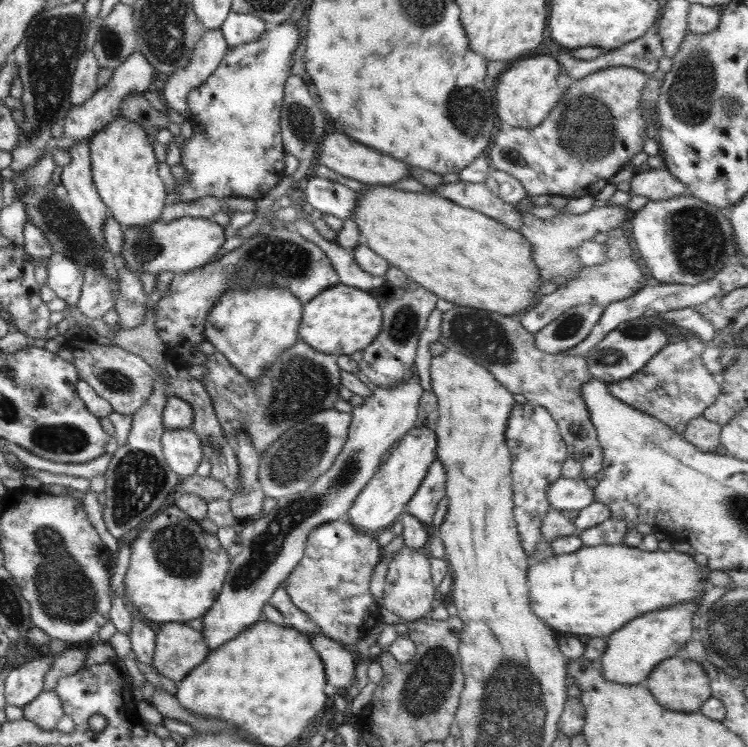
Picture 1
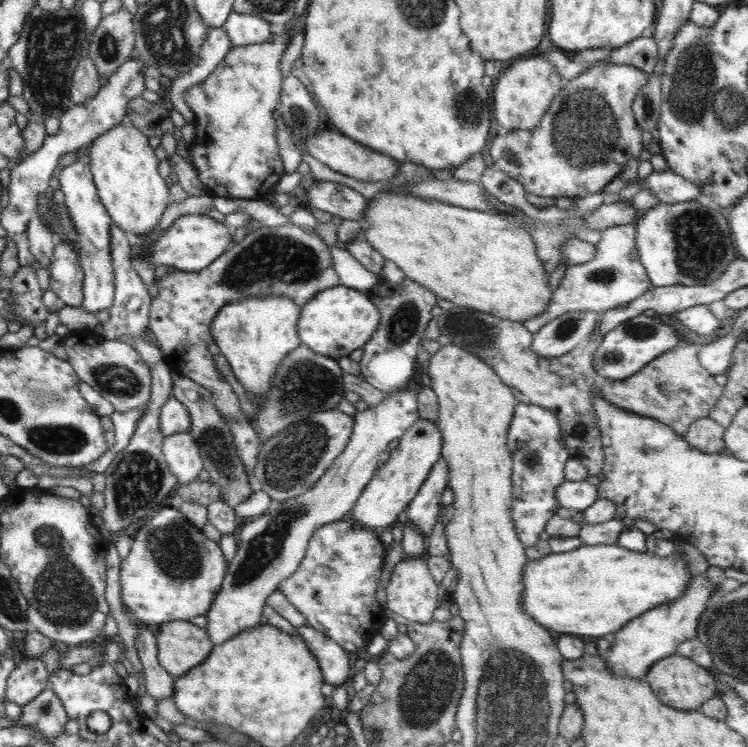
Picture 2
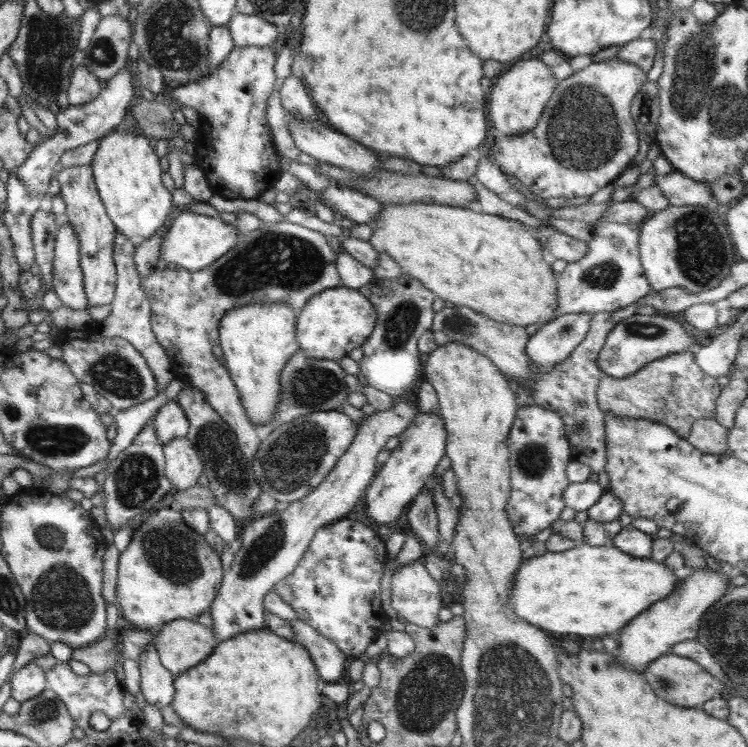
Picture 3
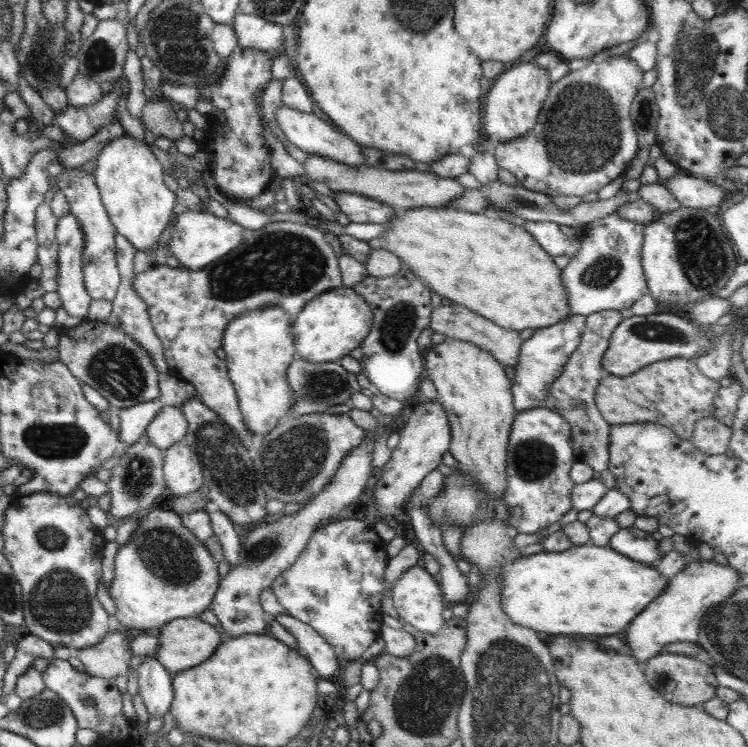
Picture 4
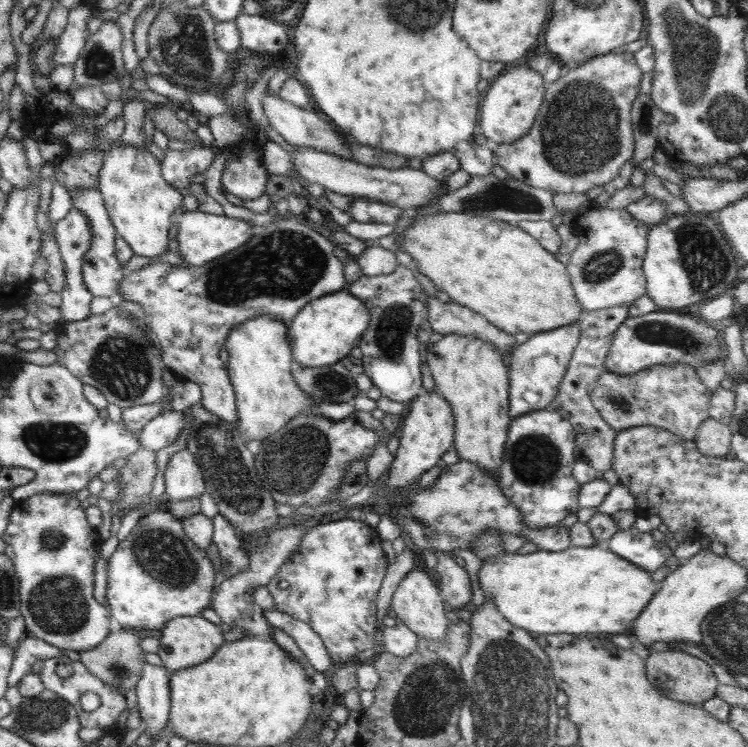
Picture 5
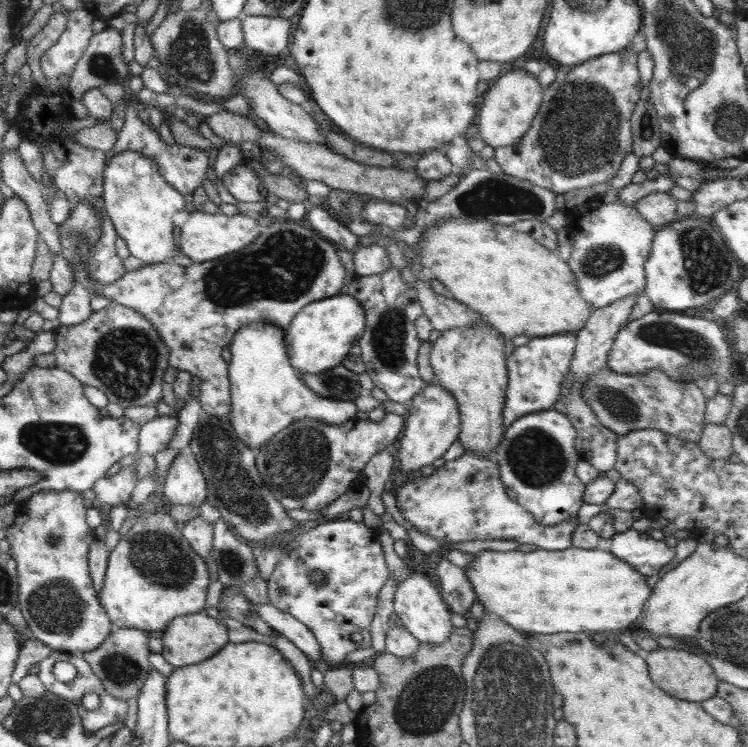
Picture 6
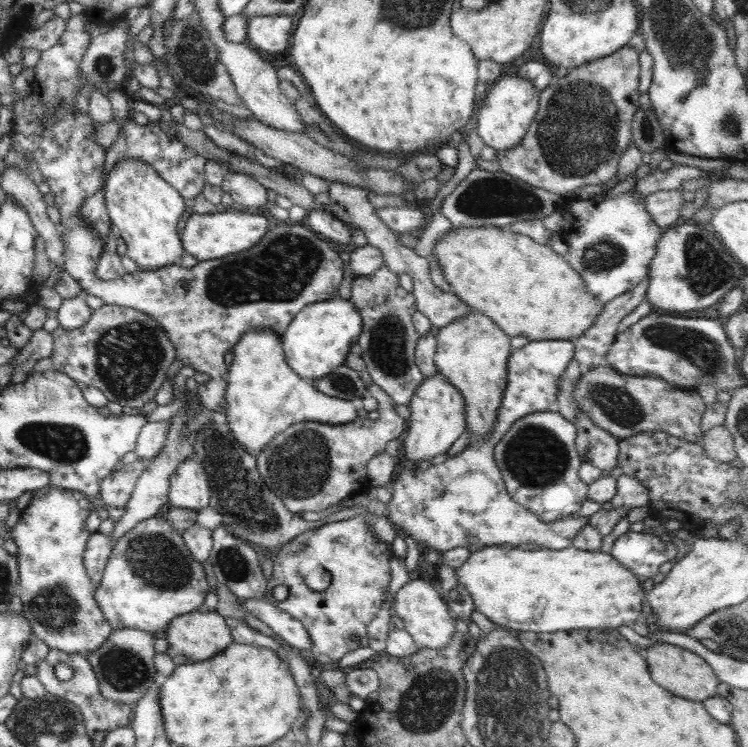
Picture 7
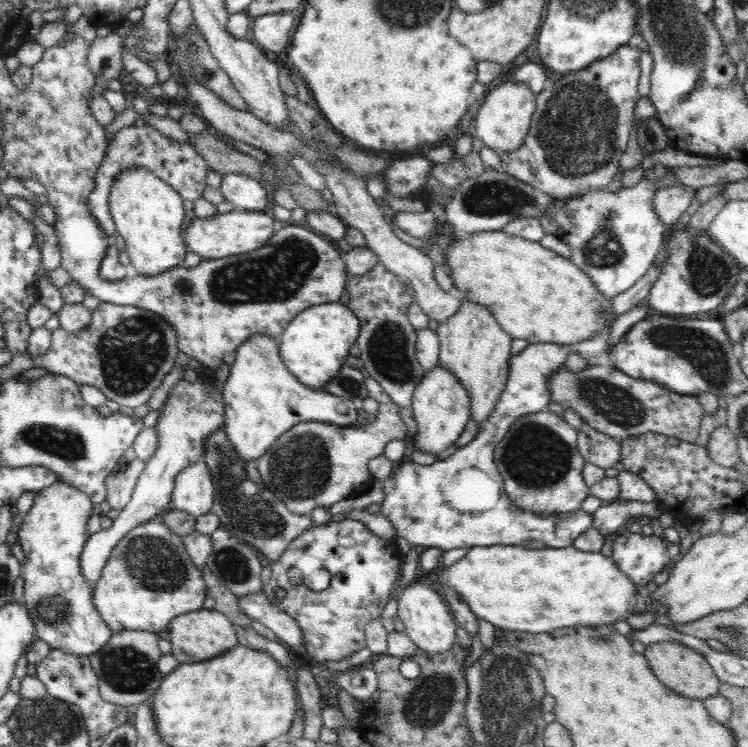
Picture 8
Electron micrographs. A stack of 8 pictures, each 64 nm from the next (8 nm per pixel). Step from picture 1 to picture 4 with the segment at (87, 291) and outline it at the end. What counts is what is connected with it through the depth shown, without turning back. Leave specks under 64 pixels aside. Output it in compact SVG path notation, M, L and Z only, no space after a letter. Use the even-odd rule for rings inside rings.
M71 170L61 174L56 179L59 190L66 197L69 213L73 214L80 223L84 233L84 250L82 251L83 281L92 300L110 300L116 296L120 284L120 273L115 257L115 238L117 235L105 206L95 179L90 174L82 174L78 170Z

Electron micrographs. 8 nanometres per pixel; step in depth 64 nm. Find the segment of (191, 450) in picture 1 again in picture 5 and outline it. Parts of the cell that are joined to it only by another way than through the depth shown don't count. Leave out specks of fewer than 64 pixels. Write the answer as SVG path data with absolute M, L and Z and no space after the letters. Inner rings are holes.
M187 449L178 450L170 456L164 480L164 500L168 503L199 498L205 491L202 469Z

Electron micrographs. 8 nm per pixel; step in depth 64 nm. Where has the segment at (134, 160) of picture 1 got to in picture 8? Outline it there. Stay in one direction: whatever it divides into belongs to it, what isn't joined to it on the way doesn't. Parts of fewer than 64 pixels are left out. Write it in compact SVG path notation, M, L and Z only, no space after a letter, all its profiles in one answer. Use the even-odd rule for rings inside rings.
M130 170L130 172L120 174L120 176L118 176L118 178L112 182L110 194L107 196L108 211L114 219L114 224L119 232L119 235L125 240L125 251L126 254L128 254L131 262L130 269L132 273L142 274L142 276L154 276L160 273L165 273L171 268L182 266L184 257L188 252L187 246L180 235L180 232L182 232L182 229L185 227L184 224L182 226L182 220L184 220L185 212L182 201L182 197L172 188L172 186L170 186L168 183L162 182L160 178L156 178L154 174L150 174L146 172L146 170Z

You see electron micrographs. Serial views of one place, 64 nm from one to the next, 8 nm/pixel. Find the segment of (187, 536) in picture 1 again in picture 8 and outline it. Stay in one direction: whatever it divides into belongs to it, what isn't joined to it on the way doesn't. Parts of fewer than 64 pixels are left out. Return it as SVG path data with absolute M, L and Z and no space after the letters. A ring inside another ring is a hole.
M149 521L127 532L113 547L93 588L92 602L113 633L122 629L158 633L166 630L173 618L200 610L207 595L202 571L192 562L182 539L162 522Z

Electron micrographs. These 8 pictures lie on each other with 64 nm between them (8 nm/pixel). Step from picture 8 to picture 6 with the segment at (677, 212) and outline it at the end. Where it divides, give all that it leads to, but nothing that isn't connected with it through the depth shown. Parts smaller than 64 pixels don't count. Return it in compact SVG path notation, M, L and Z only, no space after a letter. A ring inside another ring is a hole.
M656 191L648 193L633 205L646 219L648 224L661 226L678 219L679 215L676 211L676 201L669 192Z

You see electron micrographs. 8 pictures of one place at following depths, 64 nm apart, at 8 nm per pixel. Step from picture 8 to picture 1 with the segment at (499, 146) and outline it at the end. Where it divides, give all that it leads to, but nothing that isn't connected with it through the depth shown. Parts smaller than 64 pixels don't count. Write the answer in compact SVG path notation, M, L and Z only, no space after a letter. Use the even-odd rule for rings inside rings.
M542 54L542 56L518 60L516 64L510 66L510 70L506 70L498 78L495 104L498 118L503 126L520 128L521 130L532 129L551 113L573 81L557 63L554 56Z

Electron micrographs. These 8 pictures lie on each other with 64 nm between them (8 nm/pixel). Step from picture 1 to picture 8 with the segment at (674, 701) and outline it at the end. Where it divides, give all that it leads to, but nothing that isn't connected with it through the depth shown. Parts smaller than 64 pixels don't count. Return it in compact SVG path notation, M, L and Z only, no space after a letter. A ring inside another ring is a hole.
M656 642L646 645L643 656L648 661L650 670L656 675L656 678L678 694L692 700L700 700L700 702L705 698L719 694L721 681L714 674L713 668L704 657L689 647L677 642Z

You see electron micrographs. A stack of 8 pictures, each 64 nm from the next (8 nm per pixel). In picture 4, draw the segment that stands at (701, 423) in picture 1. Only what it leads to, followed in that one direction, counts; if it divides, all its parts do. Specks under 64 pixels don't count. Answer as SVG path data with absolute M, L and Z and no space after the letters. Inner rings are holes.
M714 417L700 419L695 423L691 442L693 447L708 455L726 454L732 429Z

